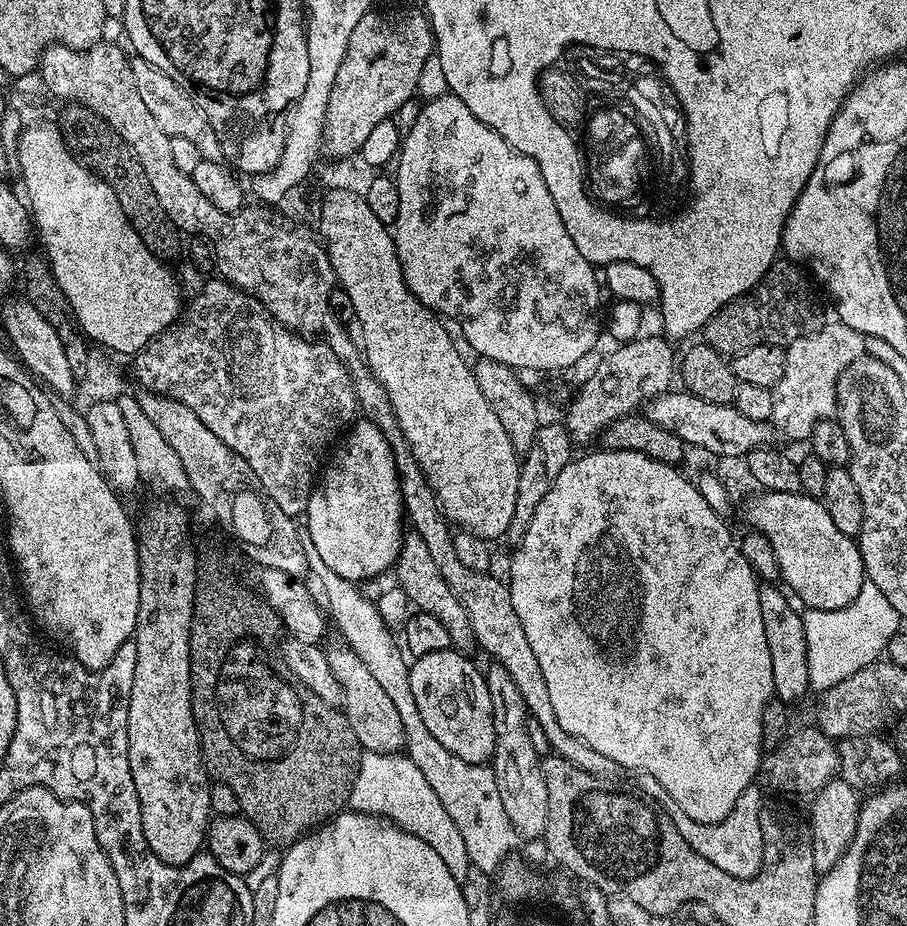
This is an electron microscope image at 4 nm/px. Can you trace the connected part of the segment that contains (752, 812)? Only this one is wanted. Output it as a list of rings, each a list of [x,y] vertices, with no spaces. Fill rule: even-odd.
[[[753,786],[742,790],[738,802],[734,802],[734,810],[726,819],[717,824],[703,824],[687,818],[676,820],[678,834],[690,842],[706,862],[714,862],[718,870],[726,870],[739,880],[750,880],[757,876],[764,861],[764,831],[762,830],[762,810],[766,806],[766,800],[760,797],[759,787]]]

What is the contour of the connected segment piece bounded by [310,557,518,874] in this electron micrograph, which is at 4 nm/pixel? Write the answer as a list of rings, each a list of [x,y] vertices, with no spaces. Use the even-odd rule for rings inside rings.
[[[316,557],[311,559],[310,570],[324,590],[329,617],[332,622],[336,622],[346,638],[347,647],[358,654],[370,674],[374,675],[382,690],[386,690],[391,702],[397,707],[404,730],[405,753],[425,775],[426,782],[430,783],[430,788],[445,807],[446,814],[450,815],[454,826],[461,831],[473,867],[489,874],[495,873],[511,853],[509,851],[516,840],[518,841],[518,833],[502,805],[492,768],[489,765],[465,762],[451,754],[427,729],[426,722],[418,714],[414,694],[410,691],[407,657],[397,637],[395,640],[395,633],[383,622],[375,601],[370,598],[368,600],[353,581],[342,579]]]

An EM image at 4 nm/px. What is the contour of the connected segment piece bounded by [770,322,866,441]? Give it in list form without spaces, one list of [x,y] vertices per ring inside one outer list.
[[[839,322],[825,323],[814,334],[803,336],[787,345],[786,370],[771,389],[773,414],[770,423],[777,433],[788,440],[807,441],[819,420],[831,420],[837,415],[836,383],[845,368],[865,355],[865,337],[850,326]]]

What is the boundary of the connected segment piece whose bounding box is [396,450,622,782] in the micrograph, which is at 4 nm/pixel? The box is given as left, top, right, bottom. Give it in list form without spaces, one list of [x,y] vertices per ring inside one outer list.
[[[396,452],[396,468],[400,471],[400,489],[407,523],[411,531],[422,534],[422,542],[426,542],[430,549],[430,558],[434,558],[442,578],[446,578],[446,586],[450,586],[450,590],[454,590],[454,598],[462,602],[462,607],[470,618],[478,648],[489,652],[493,656],[491,659],[501,664],[510,674],[510,678],[514,678],[514,686],[522,690],[529,717],[545,730],[551,751],[601,780],[612,782],[616,775],[621,775],[622,769],[613,760],[606,758],[606,754],[598,754],[598,750],[594,750],[586,742],[568,735],[554,715],[554,706],[550,706],[550,693],[546,691],[546,678],[542,678],[542,670],[538,670],[538,658],[534,658],[534,650],[530,650],[530,642],[526,642],[526,630],[522,630],[522,622],[518,622],[518,613],[514,611],[514,602],[510,598],[507,583],[503,579],[495,580],[492,574],[470,570],[470,566],[466,566],[462,563],[462,558],[458,558],[453,529],[449,521],[444,519],[434,490],[411,452]]]

